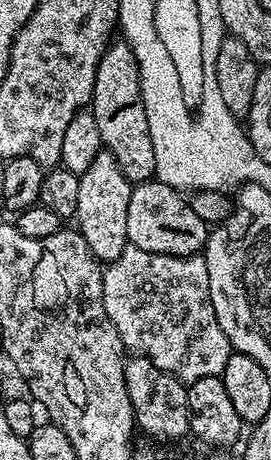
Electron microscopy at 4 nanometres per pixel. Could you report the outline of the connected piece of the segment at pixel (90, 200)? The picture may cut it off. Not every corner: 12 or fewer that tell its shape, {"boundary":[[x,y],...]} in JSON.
{"boundary":[[104,152],[79,180],[75,219],[108,264],[130,245],[134,183]]}

